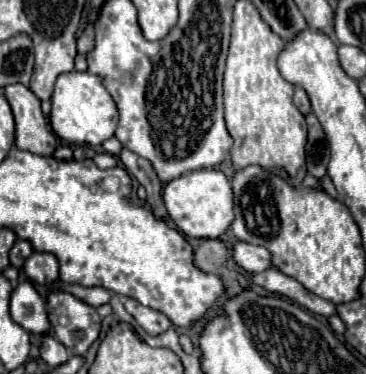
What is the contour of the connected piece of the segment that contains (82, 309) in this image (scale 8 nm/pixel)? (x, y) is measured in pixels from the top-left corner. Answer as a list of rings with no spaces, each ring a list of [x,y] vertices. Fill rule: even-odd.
[[[52,292],[48,296],[48,320],[56,338],[70,352],[74,352],[76,346],[82,346],[82,350],[88,350],[88,346],[100,334],[98,312],[92,306],[84,304],[82,300],[76,300],[72,294],[66,294],[66,292]],[[76,328],[82,328],[86,332],[86,338],[82,342],[76,342],[72,338],[72,332]]]

